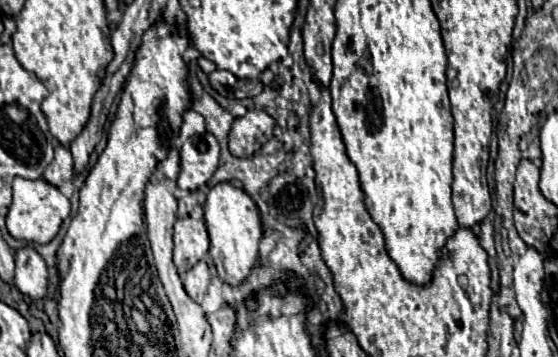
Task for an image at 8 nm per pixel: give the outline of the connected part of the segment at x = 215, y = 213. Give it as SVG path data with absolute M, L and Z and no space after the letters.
M223 181L211 187L205 199L205 223L211 239L209 253L213 257L217 275L229 285L239 285L247 279L253 265L259 259L259 241L261 241L261 219L257 213L255 201L231 181Z

